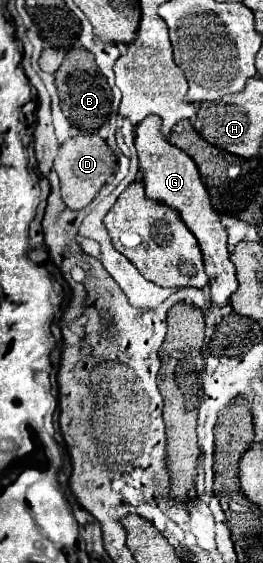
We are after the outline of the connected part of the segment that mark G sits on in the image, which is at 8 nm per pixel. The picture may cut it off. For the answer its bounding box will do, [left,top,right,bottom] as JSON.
[134,115,238,305]

